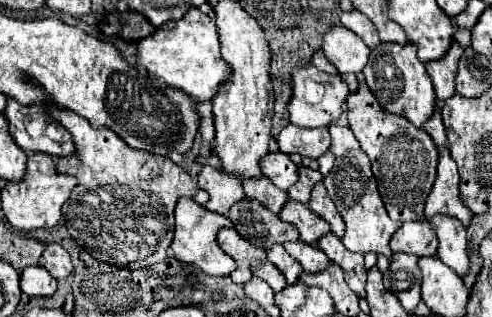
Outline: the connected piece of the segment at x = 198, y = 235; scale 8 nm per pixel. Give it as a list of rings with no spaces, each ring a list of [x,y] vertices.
[[[184,197],[178,199],[176,209],[174,209],[174,217],[176,217],[176,225],[174,225],[174,241],[172,241],[172,251],[174,257],[178,261],[184,263],[192,263],[196,267],[200,267],[204,273],[208,275],[218,275],[218,277],[226,277],[230,275],[232,269],[232,259],[220,249],[220,245],[216,243],[216,235],[222,227],[232,227],[232,221],[226,215],[216,215],[214,211],[208,211],[206,207],[194,203],[192,199]]]

